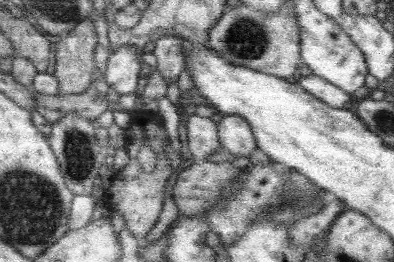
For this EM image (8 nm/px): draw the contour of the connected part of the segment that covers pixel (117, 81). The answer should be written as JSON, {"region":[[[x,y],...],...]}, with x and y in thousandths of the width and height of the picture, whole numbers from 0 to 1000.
{"region":[[[343,168],[307,176],[284,198],[272,229],[261,298],[305,363],[340,355],[340,336],[350,321],[355,237],[340,179],[348,176]]]}

